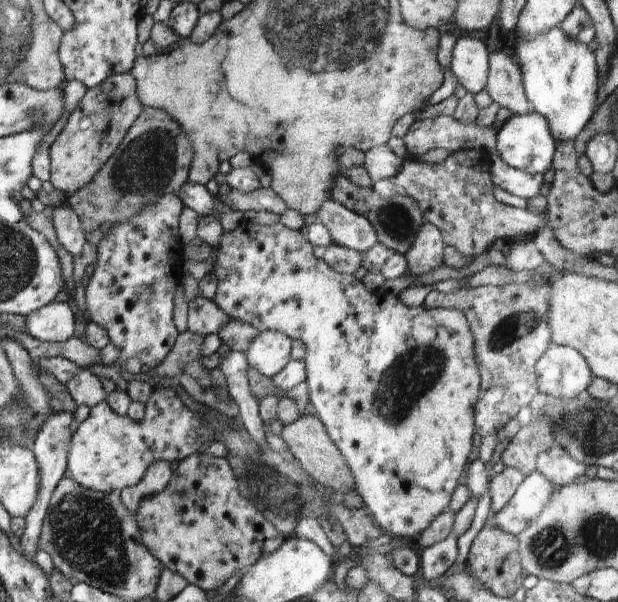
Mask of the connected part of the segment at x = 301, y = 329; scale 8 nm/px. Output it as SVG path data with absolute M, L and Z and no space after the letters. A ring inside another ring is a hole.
M242 219L235 229L224 231L212 272L218 279L212 300L227 313L228 318L243 321L259 332L279 331L291 336L294 341L304 342L306 355L303 362L307 373L305 382L309 389L309 402L314 405L315 415L325 425L331 440L343 450L343 456L347 457L347 464L355 478L355 490L362 497L364 507L384 533L394 539L400 537L408 542L416 541L430 522L448 509L452 492L458 487L459 479L465 473L466 463L472 459L472 436L476 433L473 417L475 405L479 400L480 376L474 355L473 333L466 316L454 308L425 308L422 305L409 307L394 299L394 295L388 291L371 293L362 280L357 280L352 274L341 274L333 270L322 258L316 259L312 253L312 244L302 237L302 232L290 231L281 222L261 225Z

